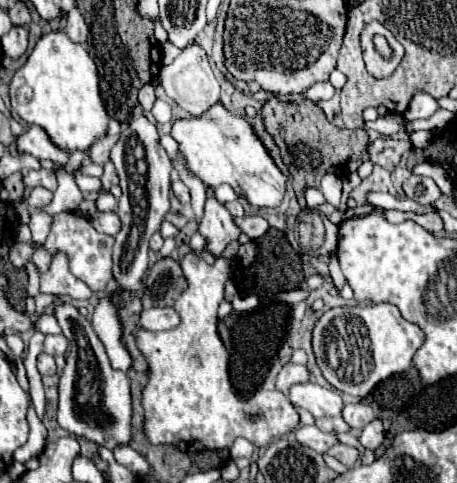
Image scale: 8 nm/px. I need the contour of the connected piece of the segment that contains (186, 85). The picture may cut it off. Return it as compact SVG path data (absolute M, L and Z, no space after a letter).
M198 41L188 43L182 49L182 53L170 65L162 67L162 71L160 71L160 85L164 87L168 97L172 97L182 109L192 113L194 117L206 113L212 105L220 103L220 83L216 81L214 71L212 71L212 67L208 63L208 55L200 47Z

